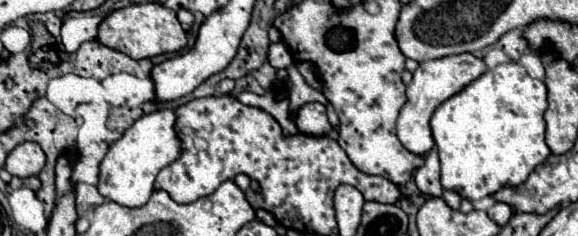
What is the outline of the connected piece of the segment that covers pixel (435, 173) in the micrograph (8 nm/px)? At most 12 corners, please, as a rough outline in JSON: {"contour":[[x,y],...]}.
{"contour":[[429,151],[415,171],[415,183],[425,195],[439,197],[439,157]]}

